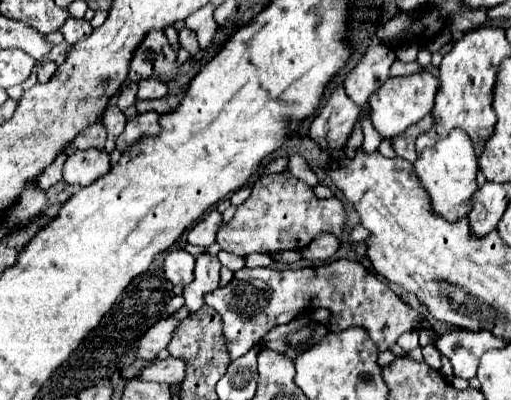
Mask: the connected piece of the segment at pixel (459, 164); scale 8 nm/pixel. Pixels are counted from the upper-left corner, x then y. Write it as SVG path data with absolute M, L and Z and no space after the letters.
M453 129L437 145L427 147L415 161L415 175L427 189L435 211L449 221L465 217L471 211L471 195L477 191L477 155L469 135L461 129Z

